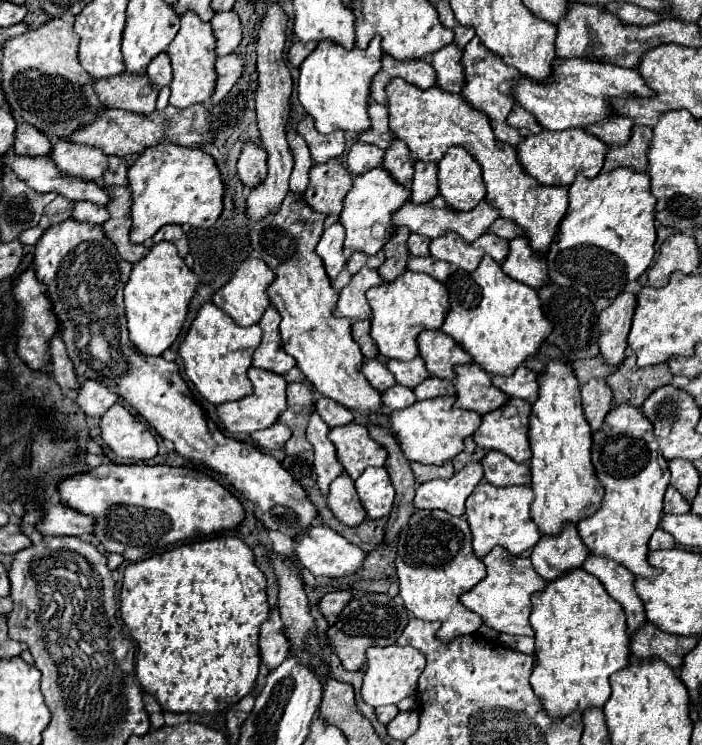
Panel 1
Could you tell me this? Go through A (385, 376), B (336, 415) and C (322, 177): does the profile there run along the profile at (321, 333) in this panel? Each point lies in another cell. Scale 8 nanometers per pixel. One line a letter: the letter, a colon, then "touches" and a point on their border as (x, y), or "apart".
A: touches (368, 380)
B: touches (335, 401)
C: touches (314, 209)

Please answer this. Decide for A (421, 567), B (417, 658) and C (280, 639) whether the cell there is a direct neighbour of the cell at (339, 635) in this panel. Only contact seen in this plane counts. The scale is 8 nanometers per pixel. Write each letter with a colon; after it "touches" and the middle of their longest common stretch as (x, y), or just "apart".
A: touches (404, 606)
B: touches (372, 646)
C: apart

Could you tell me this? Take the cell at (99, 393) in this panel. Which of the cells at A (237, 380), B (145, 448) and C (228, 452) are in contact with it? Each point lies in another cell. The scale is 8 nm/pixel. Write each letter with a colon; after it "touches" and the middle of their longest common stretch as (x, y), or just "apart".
A: apart
B: touches (108, 408)
C: touches (103, 384)

